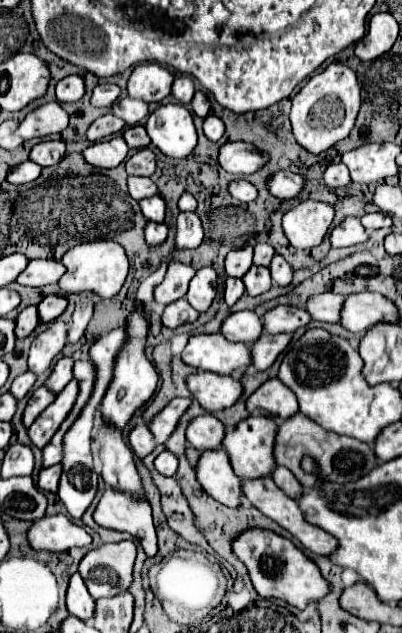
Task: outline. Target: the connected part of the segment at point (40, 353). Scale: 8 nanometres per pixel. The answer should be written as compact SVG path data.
M54 321L48 325L46 331L38 333L28 357L28 367L32 373L44 373L52 367L54 359L60 355L62 347L66 345L66 333L68 325L64 321Z

